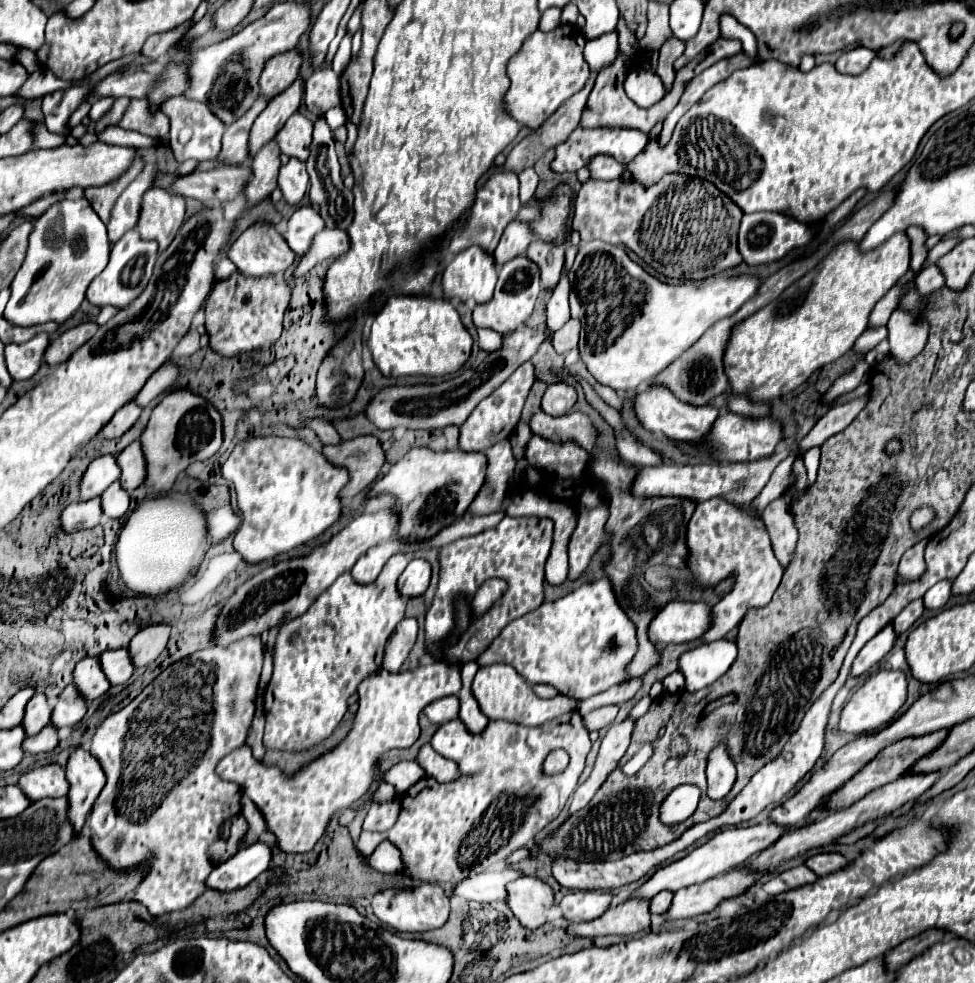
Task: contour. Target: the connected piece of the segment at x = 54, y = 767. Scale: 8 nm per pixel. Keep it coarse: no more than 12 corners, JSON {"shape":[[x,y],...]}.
{"shape":[[57,762],[29,770],[19,788],[31,798],[57,798],[69,790]]}

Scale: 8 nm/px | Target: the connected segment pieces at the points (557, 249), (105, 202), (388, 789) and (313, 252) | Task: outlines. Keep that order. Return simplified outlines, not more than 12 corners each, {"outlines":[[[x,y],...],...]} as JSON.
{"outlines":[[[531,242],[527,256],[541,280],[555,288],[565,262],[563,246]],[[135,160],[131,168],[107,186],[87,188],[85,198],[99,214],[103,224],[109,222],[113,204],[121,192],[143,170]],[[387,782],[379,784],[371,802],[387,802],[395,796],[395,788]],[[323,230],[313,238],[301,266],[315,266],[317,260],[337,258],[349,250],[345,230]]]}

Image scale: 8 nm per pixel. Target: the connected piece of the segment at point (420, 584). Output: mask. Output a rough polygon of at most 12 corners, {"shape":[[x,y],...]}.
{"shape":[[415,558],[399,576],[403,596],[421,596],[431,564]]}

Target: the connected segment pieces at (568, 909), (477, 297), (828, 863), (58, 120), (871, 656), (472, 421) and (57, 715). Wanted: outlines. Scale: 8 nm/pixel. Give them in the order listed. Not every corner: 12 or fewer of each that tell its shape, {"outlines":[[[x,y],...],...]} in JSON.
{"outlines":[[[573,890],[561,910],[571,922],[599,918],[613,898],[609,892]],[[459,252],[443,272],[447,298],[487,302],[497,284],[493,254]],[[819,852],[805,860],[817,876],[843,868],[839,852]],[[89,84],[43,96],[45,126],[69,134],[69,116],[91,94]],[[889,622],[857,654],[851,674],[861,676],[895,644]],[[525,362],[459,428],[461,450],[509,438],[533,384]],[[69,684],[51,714],[55,728],[75,726],[87,712],[85,700]]]}

